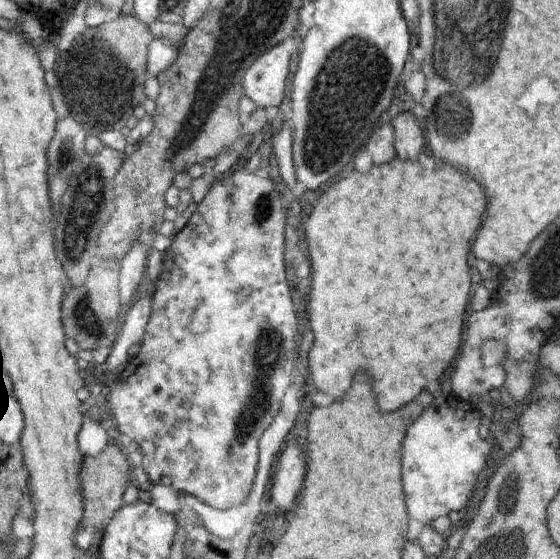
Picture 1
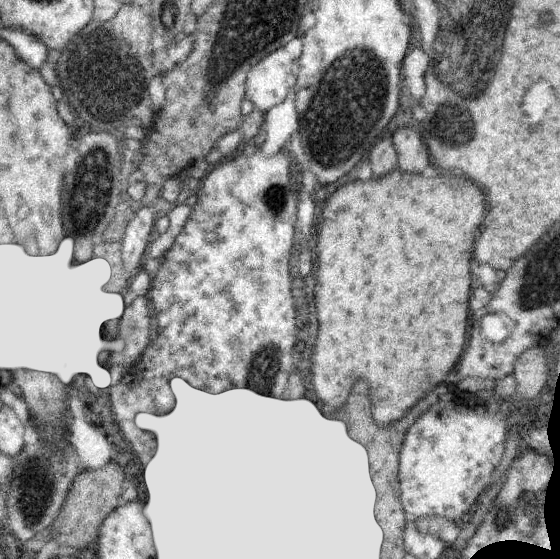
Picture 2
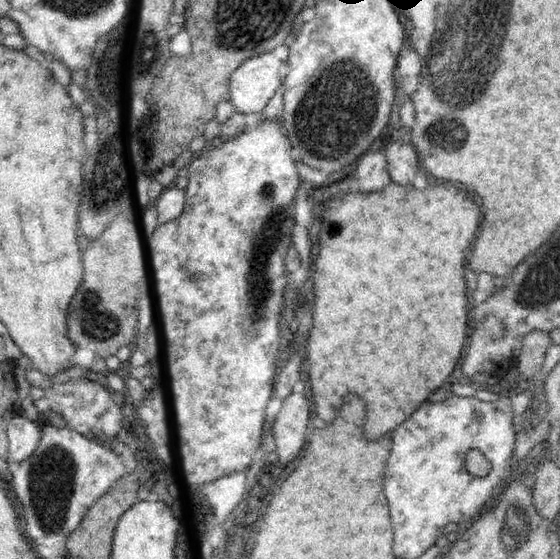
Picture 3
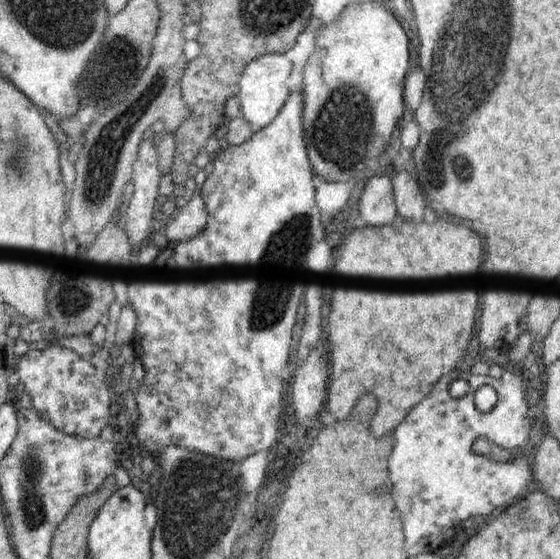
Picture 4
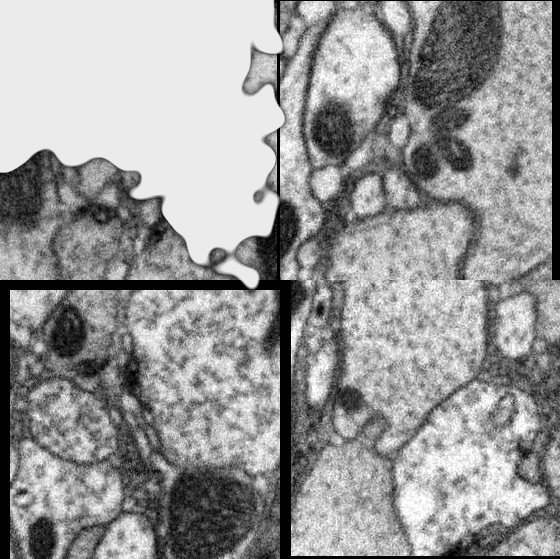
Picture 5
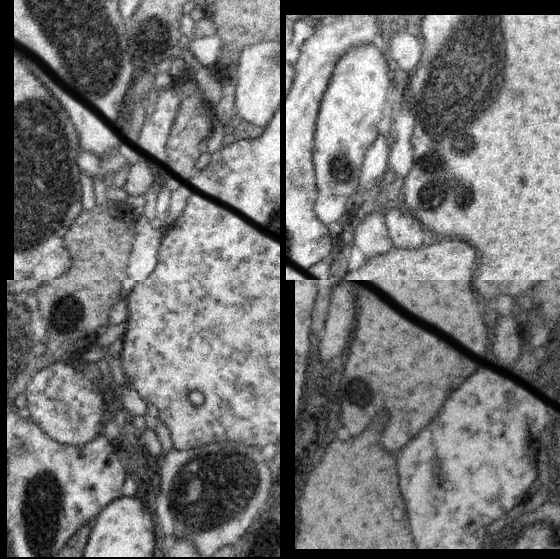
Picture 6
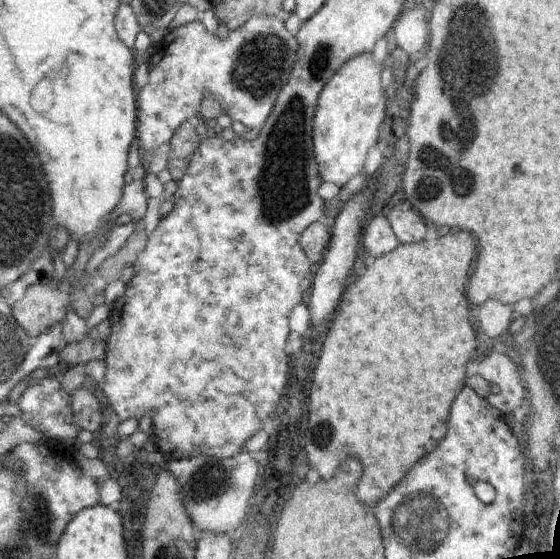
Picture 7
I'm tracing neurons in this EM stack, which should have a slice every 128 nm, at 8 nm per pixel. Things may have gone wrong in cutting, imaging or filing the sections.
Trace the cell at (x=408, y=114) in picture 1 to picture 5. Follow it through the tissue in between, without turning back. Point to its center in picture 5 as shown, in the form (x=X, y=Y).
(x=402, y=193)

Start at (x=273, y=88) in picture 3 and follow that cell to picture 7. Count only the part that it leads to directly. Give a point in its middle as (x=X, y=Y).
(x=245, y=74)

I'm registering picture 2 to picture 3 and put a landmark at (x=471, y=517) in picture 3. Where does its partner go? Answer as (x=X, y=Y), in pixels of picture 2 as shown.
(x=479, y=516)

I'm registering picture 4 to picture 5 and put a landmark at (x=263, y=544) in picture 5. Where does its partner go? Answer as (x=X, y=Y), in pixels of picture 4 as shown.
(x=254, y=523)

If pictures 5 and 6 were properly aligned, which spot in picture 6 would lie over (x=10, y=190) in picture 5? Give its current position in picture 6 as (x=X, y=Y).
(x=35, y=177)

